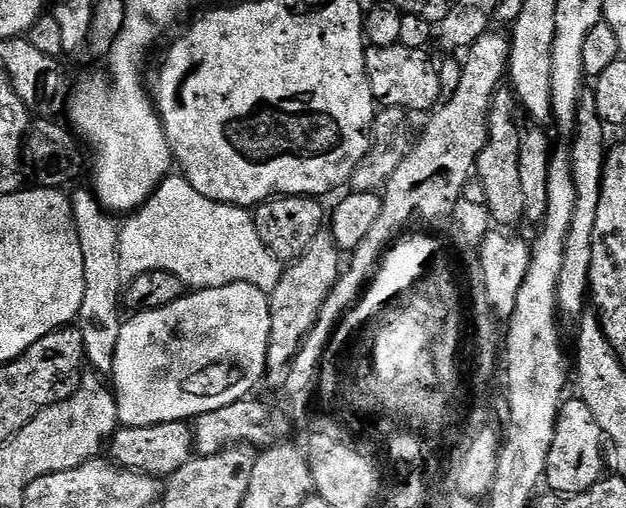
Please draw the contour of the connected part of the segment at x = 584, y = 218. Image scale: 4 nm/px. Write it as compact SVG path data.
M583 128L578 129L575 146L571 152L572 175L575 178L575 193L578 200L575 203L575 217L571 223L571 230L567 235L567 250L563 259L561 274L559 275L559 299L557 301L560 313L567 316L571 322L578 321L589 304L589 285L591 282L591 247L593 234L597 222L597 210L601 202L603 186L603 166L607 162L609 143L604 129Z

